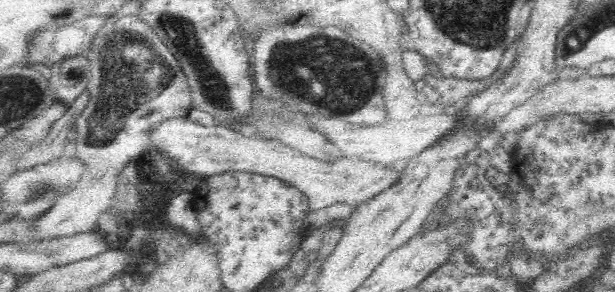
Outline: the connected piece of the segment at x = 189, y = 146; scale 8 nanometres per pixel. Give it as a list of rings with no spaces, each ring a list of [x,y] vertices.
[[[171,118],[159,124],[150,135],[150,146],[153,145],[167,153],[184,173],[211,176],[225,171],[241,171],[282,180],[303,194],[313,212],[334,207],[341,211],[353,208],[375,199],[385,190],[389,191],[405,176],[403,164],[343,157],[340,154],[337,159],[316,159],[280,142],[243,136],[232,126],[206,127],[191,118]]]

